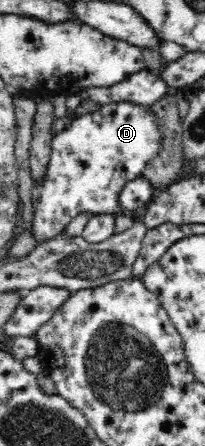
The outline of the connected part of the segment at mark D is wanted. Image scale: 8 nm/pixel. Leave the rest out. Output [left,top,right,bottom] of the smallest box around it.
[32,101,162,243]

